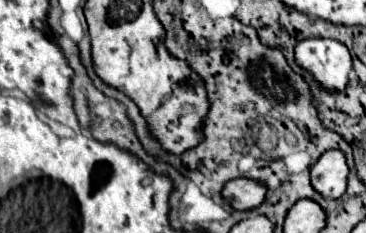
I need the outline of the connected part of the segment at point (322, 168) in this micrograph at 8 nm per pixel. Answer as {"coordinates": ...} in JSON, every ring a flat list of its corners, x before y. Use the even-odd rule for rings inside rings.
{"coordinates":[[328,150,310,168,310,184,324,198,338,198,346,192,348,166,340,150]]}

